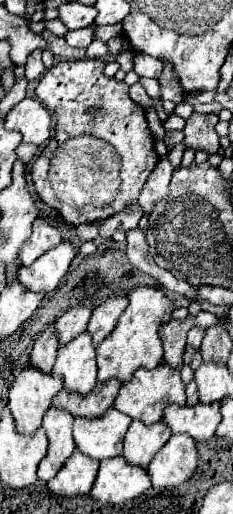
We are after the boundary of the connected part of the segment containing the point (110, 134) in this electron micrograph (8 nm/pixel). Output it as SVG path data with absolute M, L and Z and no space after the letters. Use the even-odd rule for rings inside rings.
M68 60L68 62L58 62L52 68L46 70L46 74L42 76L38 88L36 88L36 96L38 100L56 116L56 134L54 140L40 152L40 156L34 160L30 174L32 174L32 182L36 188L38 198L58 210L58 214L62 216L62 220L70 222L70 224L86 224L92 220L106 220L122 210L126 210L128 206L136 206L138 204L138 196L142 186L148 182L148 176L152 174L152 170L158 164L158 154L154 150L154 136L148 128L146 122L146 112L140 104L132 102L126 84L118 82L116 78L106 78L102 74L104 70L104 62L102 60ZM90 106L98 106L102 108L104 118L92 118L86 114L86 110ZM78 134L96 134L102 136L106 142L110 142L118 156L122 158L122 168L120 168L120 194L116 196L116 202L112 202L112 206L104 206L104 210L72 210L72 206L64 204L58 200L52 182L48 180L48 172L50 172L50 160L54 150L66 142L68 138L74 138Z

